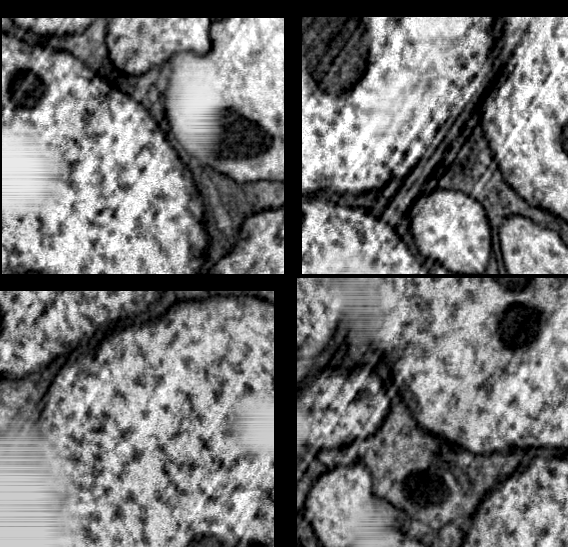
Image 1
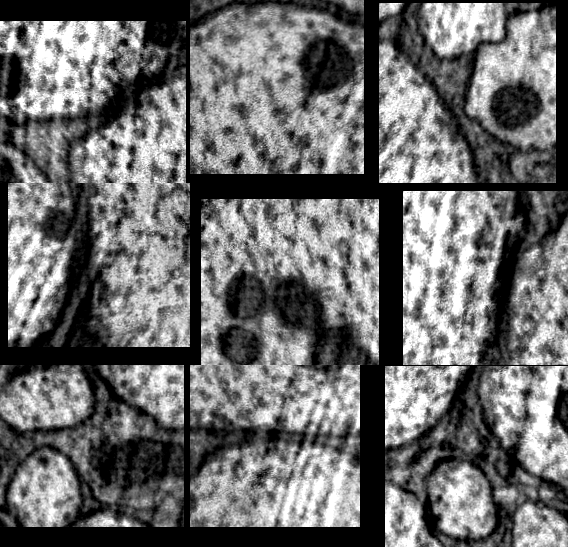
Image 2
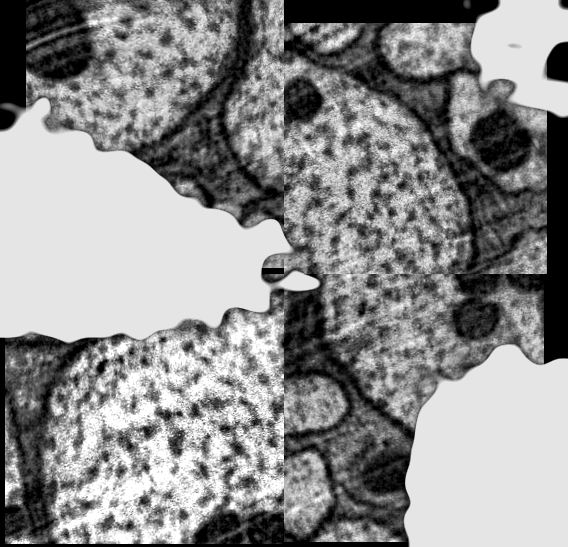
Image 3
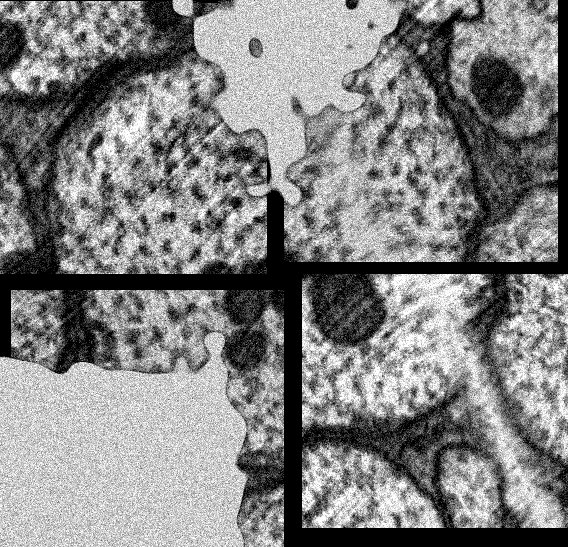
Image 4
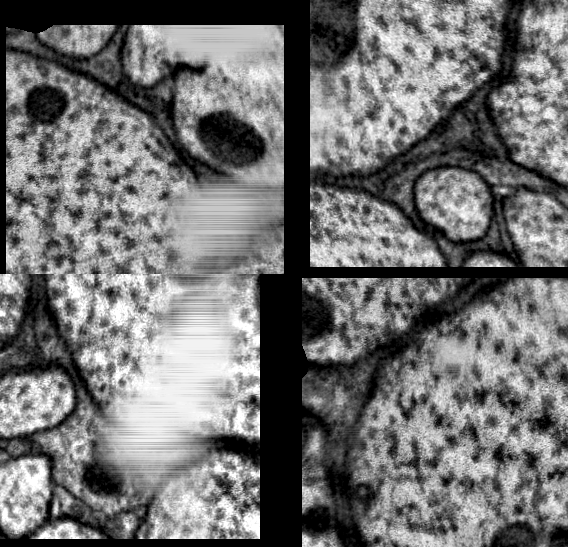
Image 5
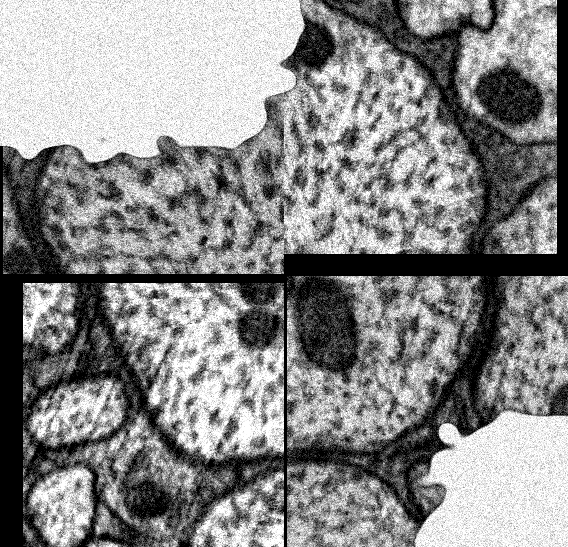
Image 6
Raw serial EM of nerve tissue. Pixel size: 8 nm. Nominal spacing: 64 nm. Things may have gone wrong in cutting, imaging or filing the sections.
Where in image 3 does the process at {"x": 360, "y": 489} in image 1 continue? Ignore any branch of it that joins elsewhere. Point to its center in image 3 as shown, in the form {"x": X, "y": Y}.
{"x": 297, "y": 494}

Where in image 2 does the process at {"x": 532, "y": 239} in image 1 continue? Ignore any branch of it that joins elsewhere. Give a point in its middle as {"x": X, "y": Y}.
{"x": 542, "y": 545}

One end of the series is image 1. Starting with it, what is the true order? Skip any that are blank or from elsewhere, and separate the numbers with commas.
1, 5, 6, 3, 4, 2

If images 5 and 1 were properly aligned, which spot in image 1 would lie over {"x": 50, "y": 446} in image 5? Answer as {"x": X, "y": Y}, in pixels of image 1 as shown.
{"x": 370, "y": 458}

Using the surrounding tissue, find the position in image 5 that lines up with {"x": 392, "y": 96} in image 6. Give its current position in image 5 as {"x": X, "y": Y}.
{"x": 123, "y": 139}

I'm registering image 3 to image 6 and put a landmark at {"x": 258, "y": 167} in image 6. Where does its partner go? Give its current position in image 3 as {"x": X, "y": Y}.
{"x": 233, "y": 400}

